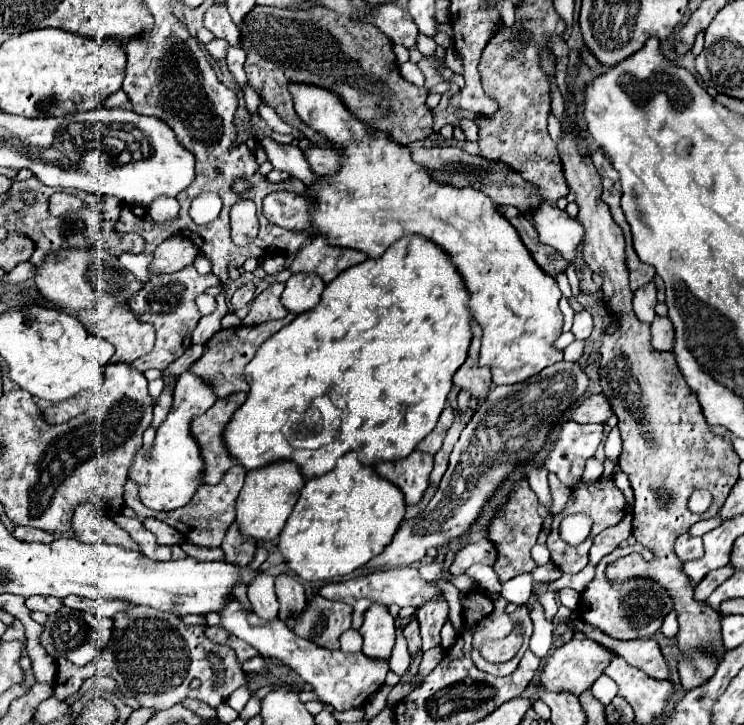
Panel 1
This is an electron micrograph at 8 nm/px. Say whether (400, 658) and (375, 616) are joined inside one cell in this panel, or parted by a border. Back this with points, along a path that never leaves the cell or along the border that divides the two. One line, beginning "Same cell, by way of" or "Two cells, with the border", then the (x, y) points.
Two cells, with the border (388, 661), (390, 660), (392, 651), (394, 649), (394, 646), (396, 645), (395, 628)

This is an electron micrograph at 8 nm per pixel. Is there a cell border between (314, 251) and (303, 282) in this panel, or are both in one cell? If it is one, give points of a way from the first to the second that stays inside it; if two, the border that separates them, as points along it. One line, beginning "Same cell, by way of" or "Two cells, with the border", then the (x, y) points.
Two cells, with the border (291, 274), (316, 273), (316, 275), (319, 275), (324, 280), (325, 284)

